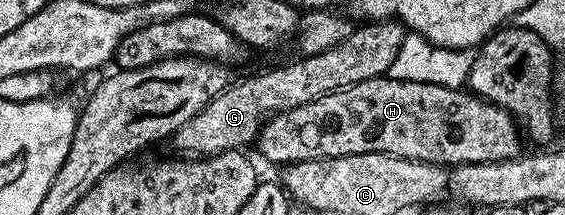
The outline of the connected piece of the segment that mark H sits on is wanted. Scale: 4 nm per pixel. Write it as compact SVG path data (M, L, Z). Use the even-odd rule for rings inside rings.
M387 74L356 82L356 86L348 86L304 106L296 106L296 110L273 113L262 125L256 148L262 151L264 159L271 160L272 163L278 164L277 166L373 152L429 164L457 166L513 160L523 151L521 139L523 140L520 124L515 117L506 109L499 108L497 104L489 104L487 100L469 90L432 86L432 82L404 82L394 80Z

